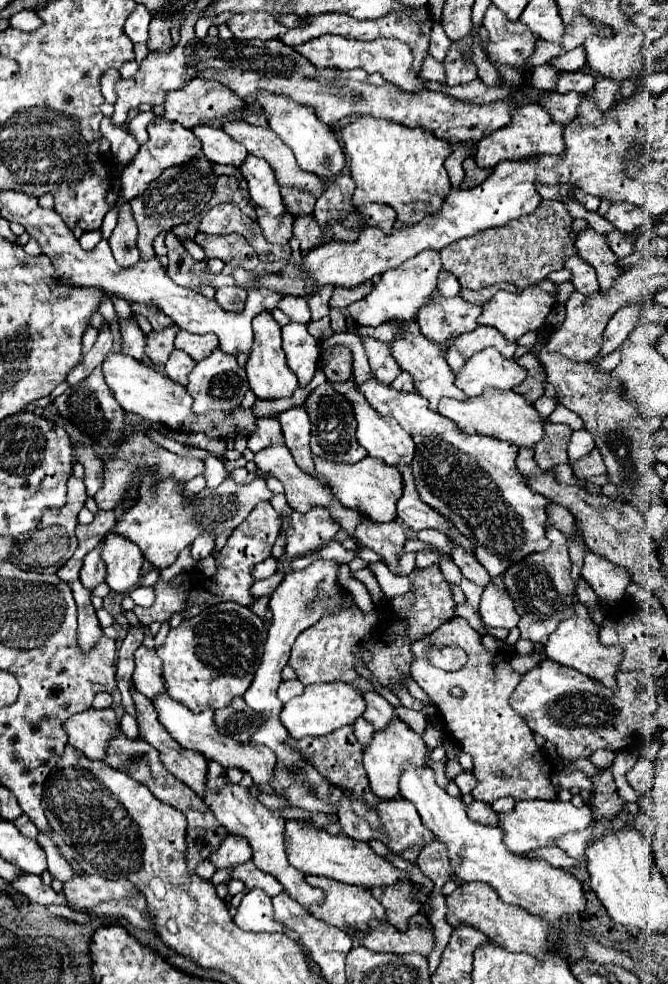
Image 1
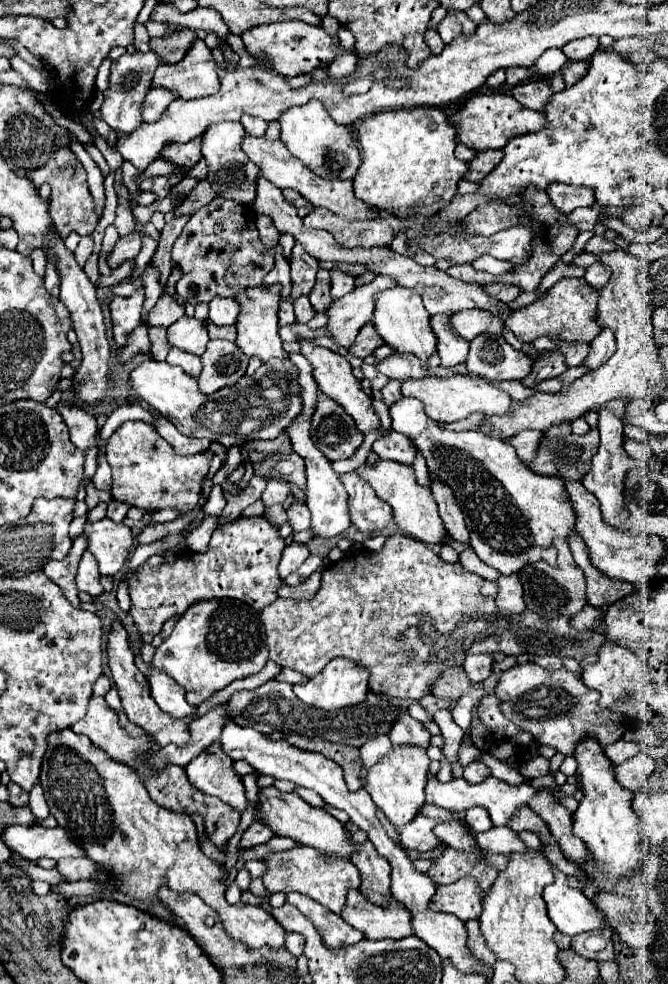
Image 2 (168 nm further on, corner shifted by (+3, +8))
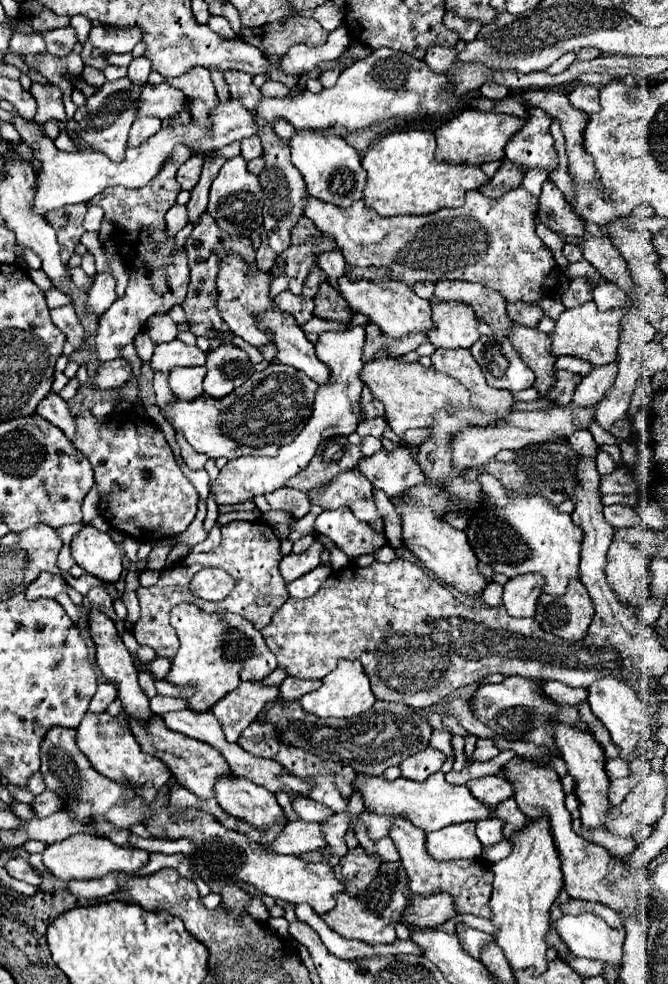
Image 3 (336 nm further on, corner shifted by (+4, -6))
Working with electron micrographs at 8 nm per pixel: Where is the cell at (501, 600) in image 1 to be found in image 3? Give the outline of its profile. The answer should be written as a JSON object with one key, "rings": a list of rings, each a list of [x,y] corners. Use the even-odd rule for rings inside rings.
{"rings":[[[525,574],[509,580],[503,588],[503,606],[513,618],[527,618],[535,614],[537,596],[541,594],[541,576]]]}

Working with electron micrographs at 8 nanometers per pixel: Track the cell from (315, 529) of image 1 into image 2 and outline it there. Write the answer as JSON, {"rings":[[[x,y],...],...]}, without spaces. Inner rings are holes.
{"rings":[[[290,354],[292,362],[298,366],[300,376],[298,376],[298,384],[302,386],[302,400],[304,400],[304,408],[302,414],[288,426],[288,434],[294,446],[294,452],[300,454],[306,462],[306,478],[308,478],[308,486],[306,486],[306,496],[310,498],[310,512],[312,512],[312,530],[316,532],[318,538],[334,538],[338,534],[342,534],[346,528],[352,526],[350,522],[350,514],[348,514],[348,506],[346,506],[346,488],[340,482],[340,476],[332,470],[330,462],[326,460],[326,456],[314,446],[314,442],[310,440],[310,418],[314,414],[314,406],[316,406],[316,394],[318,394],[318,386],[316,380],[312,376],[312,368],[310,362],[302,356],[302,354]]]}

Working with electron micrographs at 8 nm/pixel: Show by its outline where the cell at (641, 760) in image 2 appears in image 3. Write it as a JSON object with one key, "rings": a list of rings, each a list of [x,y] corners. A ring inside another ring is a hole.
{"rings":[[[631,778],[611,780],[611,786],[609,786],[609,802],[611,802],[611,806],[619,806],[625,800],[629,790],[631,790]]]}

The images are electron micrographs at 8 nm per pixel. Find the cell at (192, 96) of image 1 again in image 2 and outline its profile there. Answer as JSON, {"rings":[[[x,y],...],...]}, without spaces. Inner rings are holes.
{"rings":[[[164,88],[148,90],[148,94],[142,102],[142,120],[144,122],[158,120],[172,100],[174,100],[174,94],[170,90],[164,90]]]}

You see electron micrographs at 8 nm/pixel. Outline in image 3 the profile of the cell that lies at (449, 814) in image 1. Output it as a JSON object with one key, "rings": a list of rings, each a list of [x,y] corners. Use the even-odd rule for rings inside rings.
{"rings":[[[589,912],[577,916],[563,914],[559,920],[553,920],[551,926],[575,956],[621,964],[625,930],[613,930]]]}

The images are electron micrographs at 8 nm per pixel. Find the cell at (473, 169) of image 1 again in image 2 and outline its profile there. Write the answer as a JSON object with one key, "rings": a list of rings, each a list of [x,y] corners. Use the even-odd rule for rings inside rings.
{"rings":[[[482,150],[478,152],[478,156],[468,162],[468,172],[466,172],[466,180],[470,182],[482,182],[482,178],[486,178],[486,174],[490,174],[490,170],[494,170],[494,166],[498,166],[498,162],[502,160],[504,150]]]}

